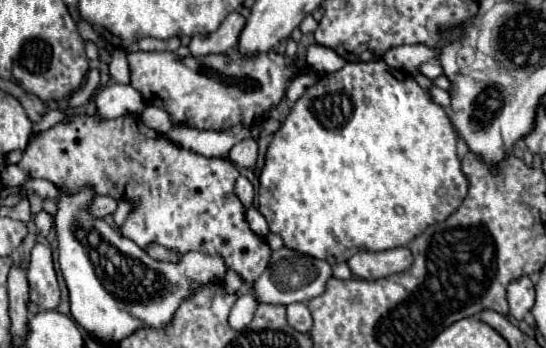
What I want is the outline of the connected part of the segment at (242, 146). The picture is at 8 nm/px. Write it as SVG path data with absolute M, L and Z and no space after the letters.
M247 138L237 142L229 152L227 160L231 160L235 166L241 166L241 168L253 168L257 162L257 140Z

